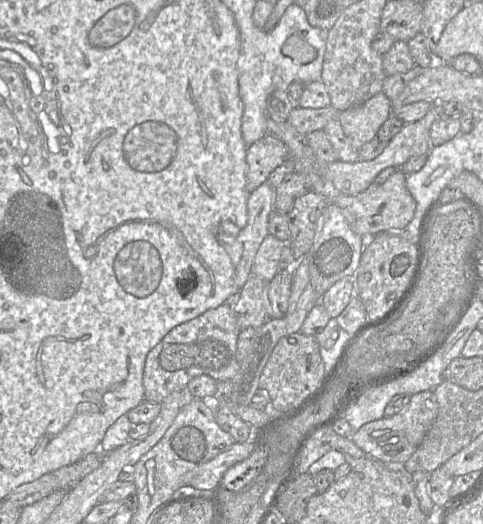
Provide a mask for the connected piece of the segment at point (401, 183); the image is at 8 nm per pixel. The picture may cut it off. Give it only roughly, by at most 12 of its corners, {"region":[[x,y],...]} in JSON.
{"region":[[295,163],[312,191],[360,236],[402,230],[416,201],[398,168],[383,184],[344,195]]}

